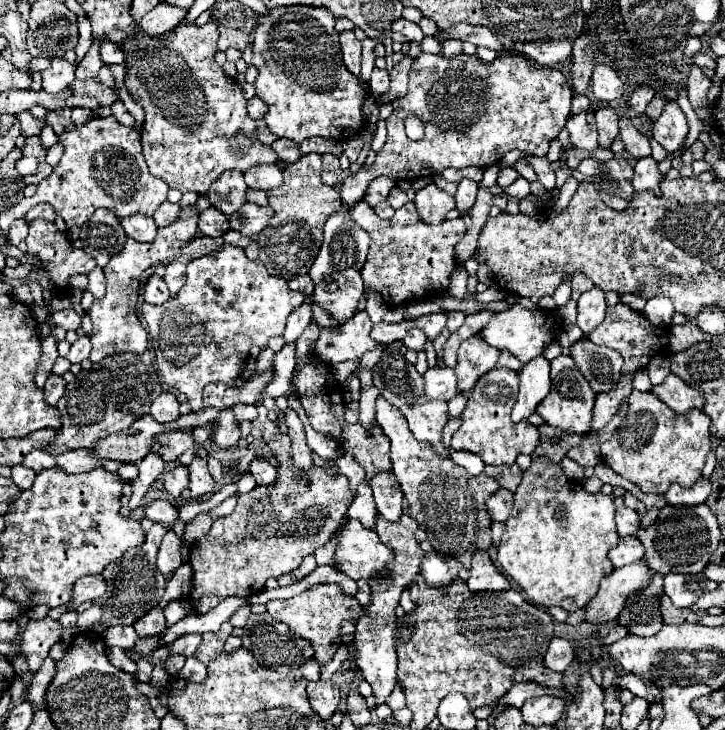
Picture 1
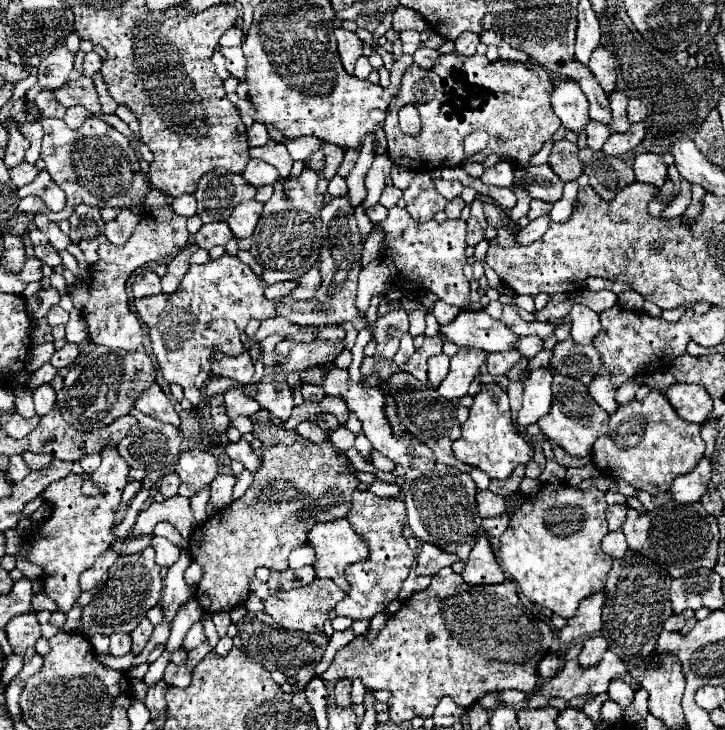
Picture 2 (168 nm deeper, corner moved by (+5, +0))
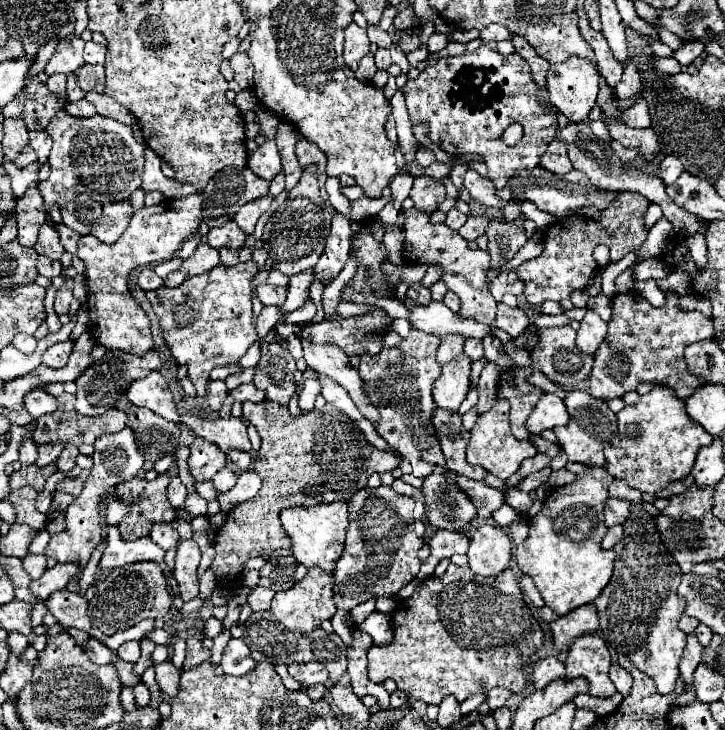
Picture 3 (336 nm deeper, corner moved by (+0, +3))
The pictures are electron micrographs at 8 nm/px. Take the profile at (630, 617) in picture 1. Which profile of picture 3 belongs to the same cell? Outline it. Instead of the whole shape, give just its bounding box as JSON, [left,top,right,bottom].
[593,481,687,695]

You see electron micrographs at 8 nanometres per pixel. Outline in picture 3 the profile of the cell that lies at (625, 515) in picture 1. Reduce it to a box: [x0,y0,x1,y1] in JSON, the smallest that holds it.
[603,497,629,527]

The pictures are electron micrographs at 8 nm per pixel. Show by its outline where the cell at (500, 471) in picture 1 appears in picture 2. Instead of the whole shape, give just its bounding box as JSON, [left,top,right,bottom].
[490,466,524,496]

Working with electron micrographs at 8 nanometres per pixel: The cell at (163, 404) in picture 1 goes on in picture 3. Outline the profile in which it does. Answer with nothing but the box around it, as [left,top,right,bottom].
[125,373,179,423]

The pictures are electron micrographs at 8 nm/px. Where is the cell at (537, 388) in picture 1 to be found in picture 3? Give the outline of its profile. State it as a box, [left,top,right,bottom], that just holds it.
[527,393,569,435]

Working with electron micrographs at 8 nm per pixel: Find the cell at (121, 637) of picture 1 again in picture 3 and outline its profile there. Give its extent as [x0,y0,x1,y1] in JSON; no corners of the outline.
[117,641,139,663]

